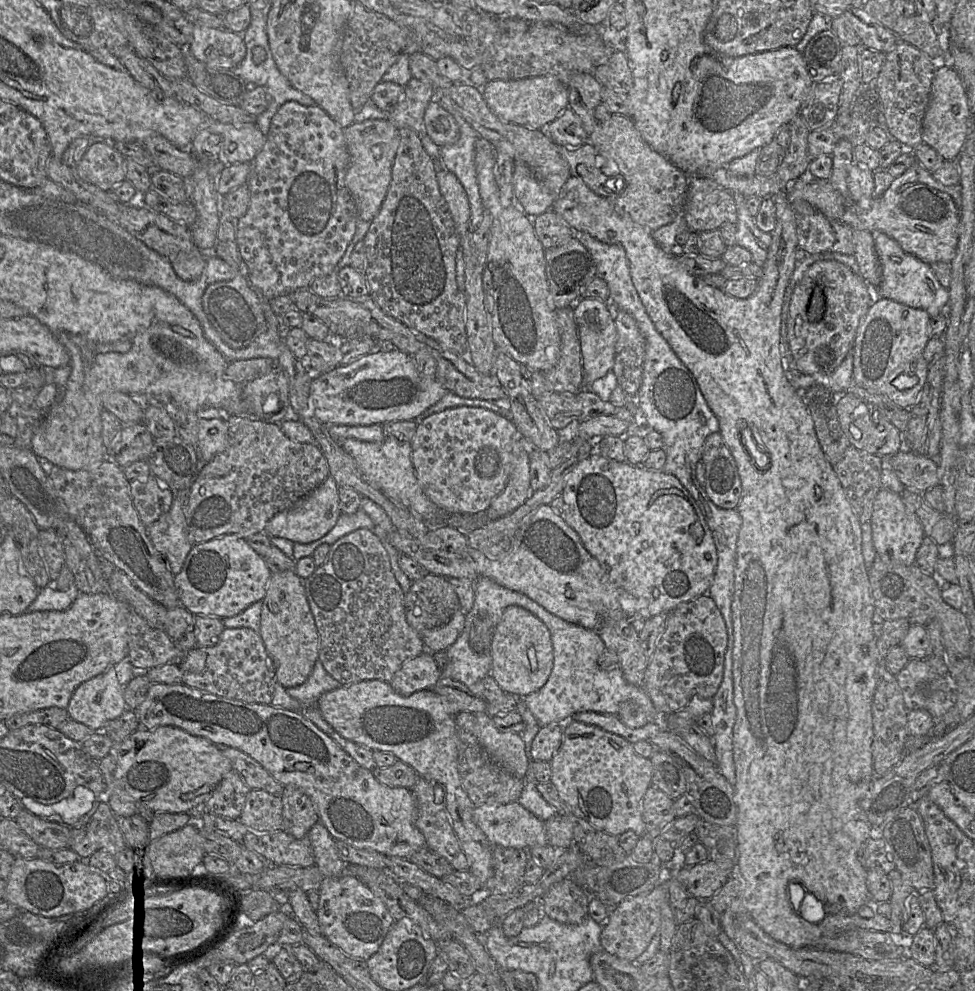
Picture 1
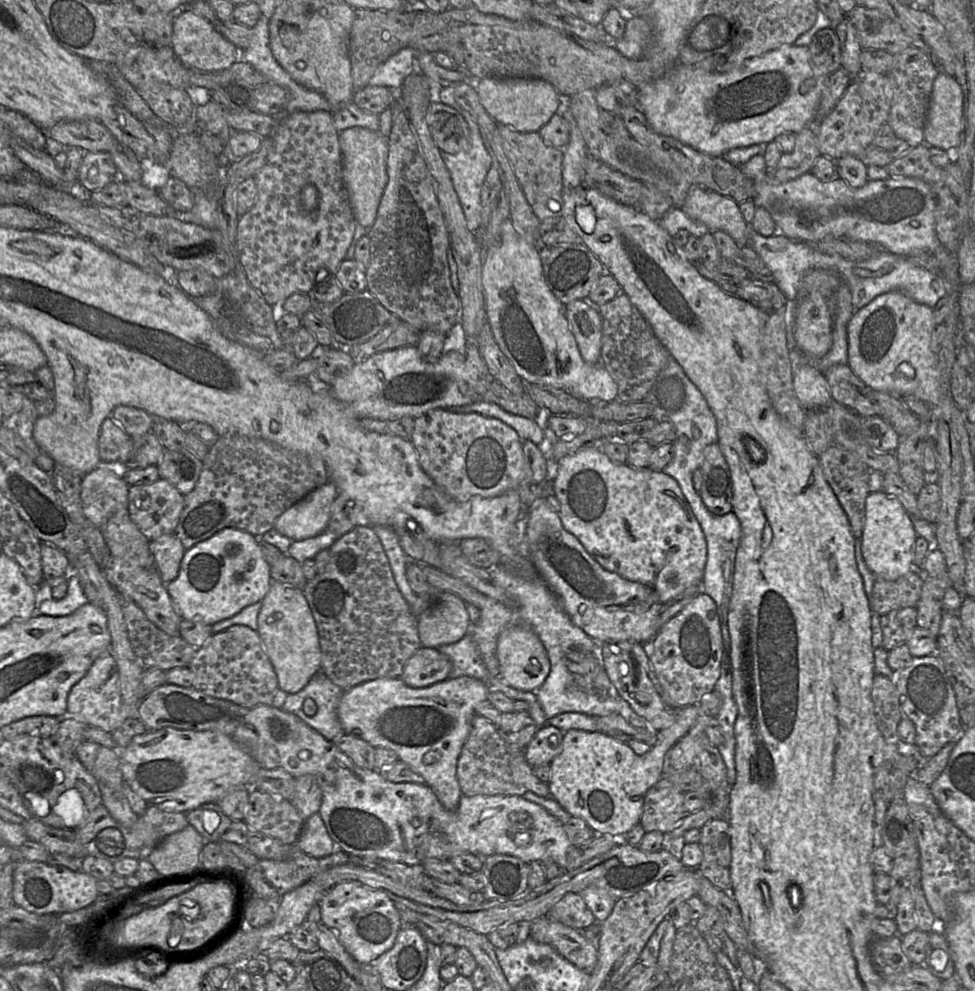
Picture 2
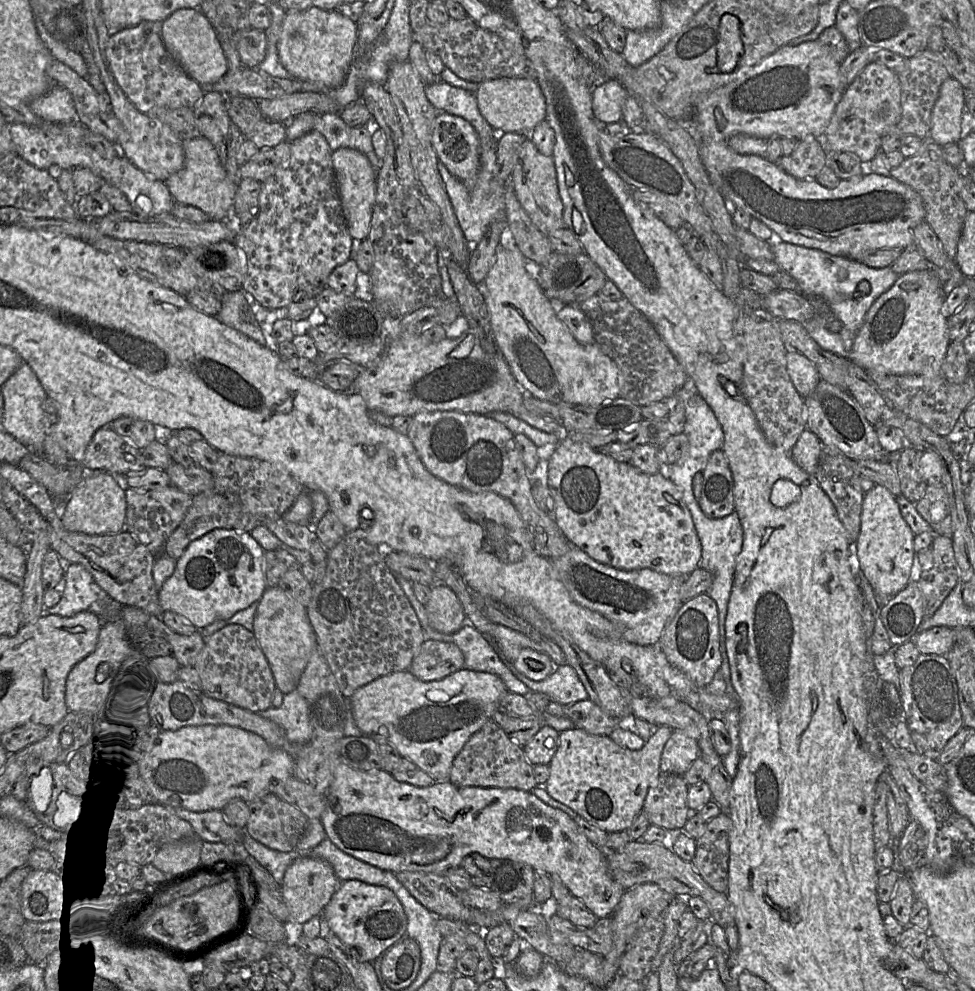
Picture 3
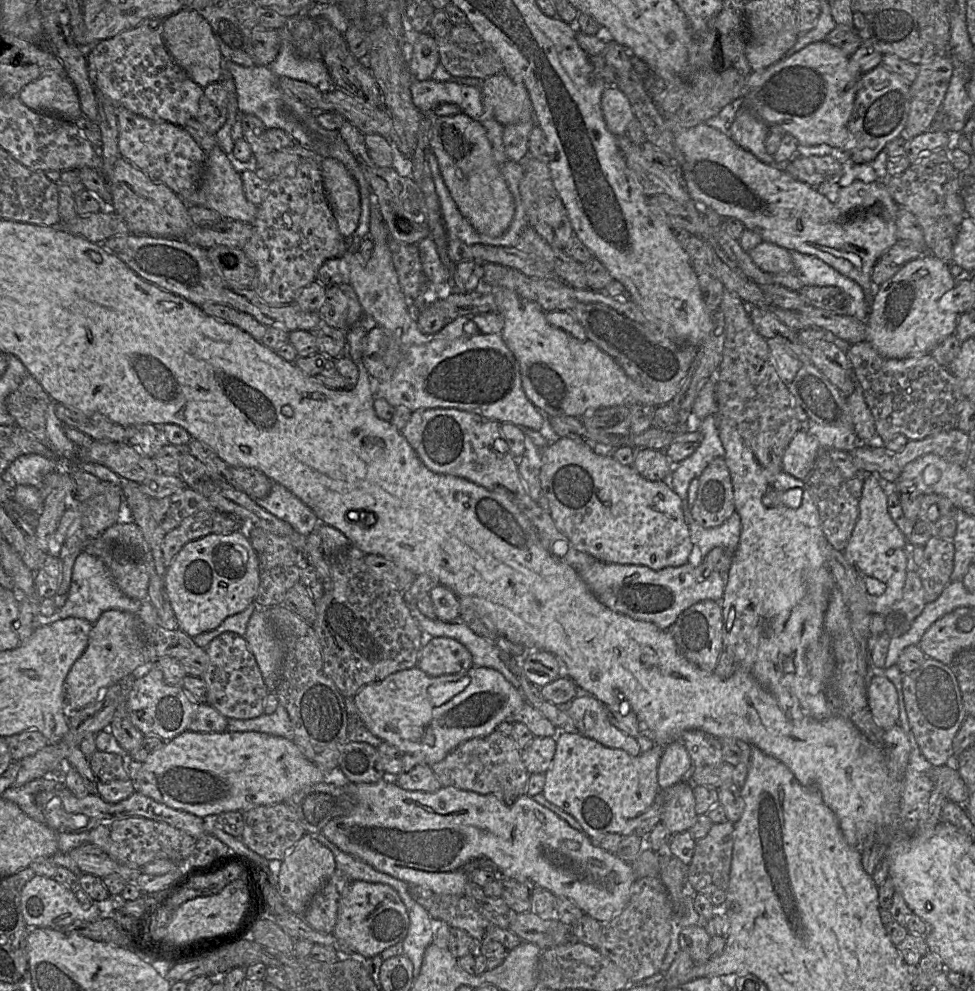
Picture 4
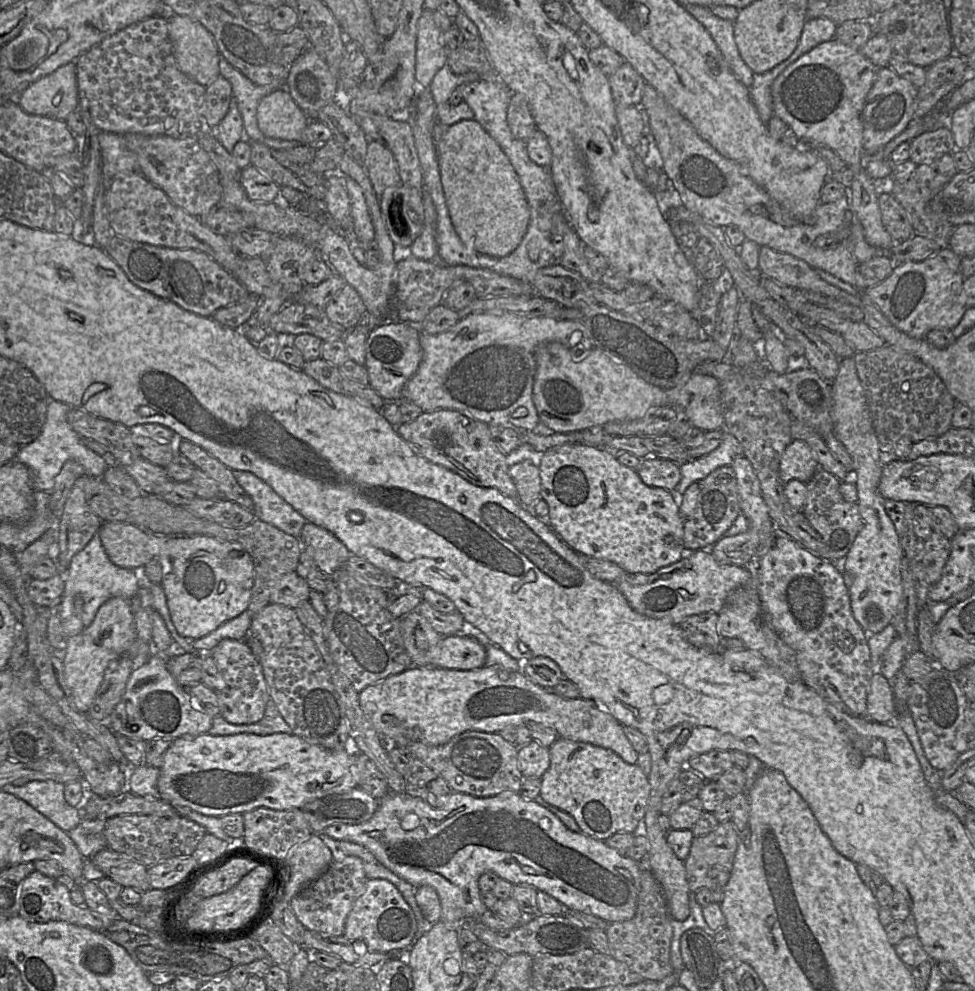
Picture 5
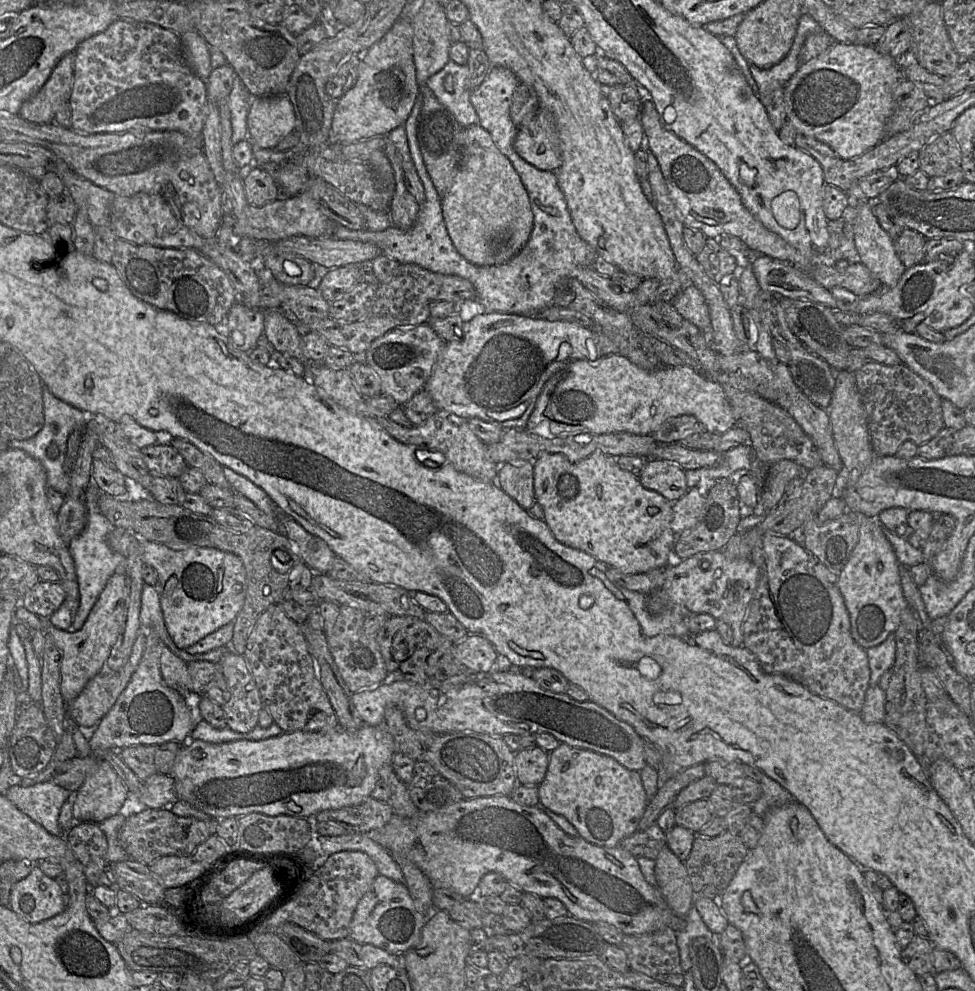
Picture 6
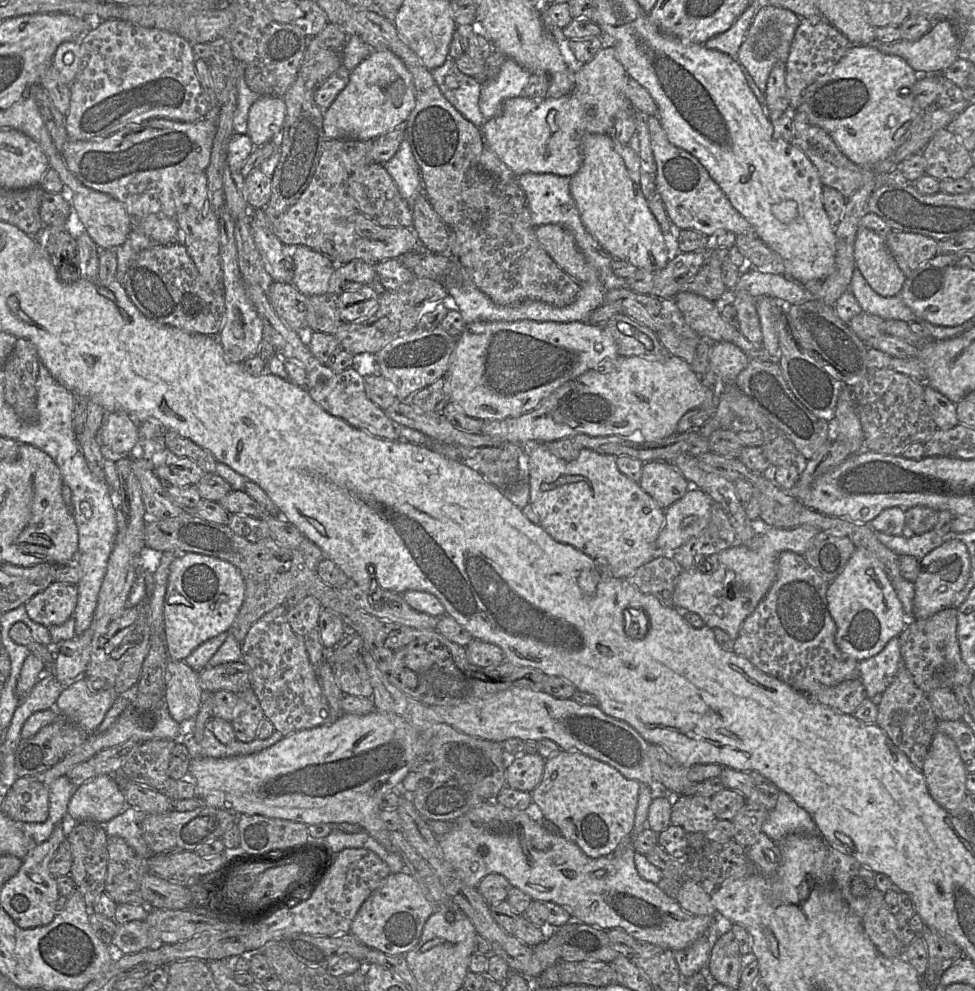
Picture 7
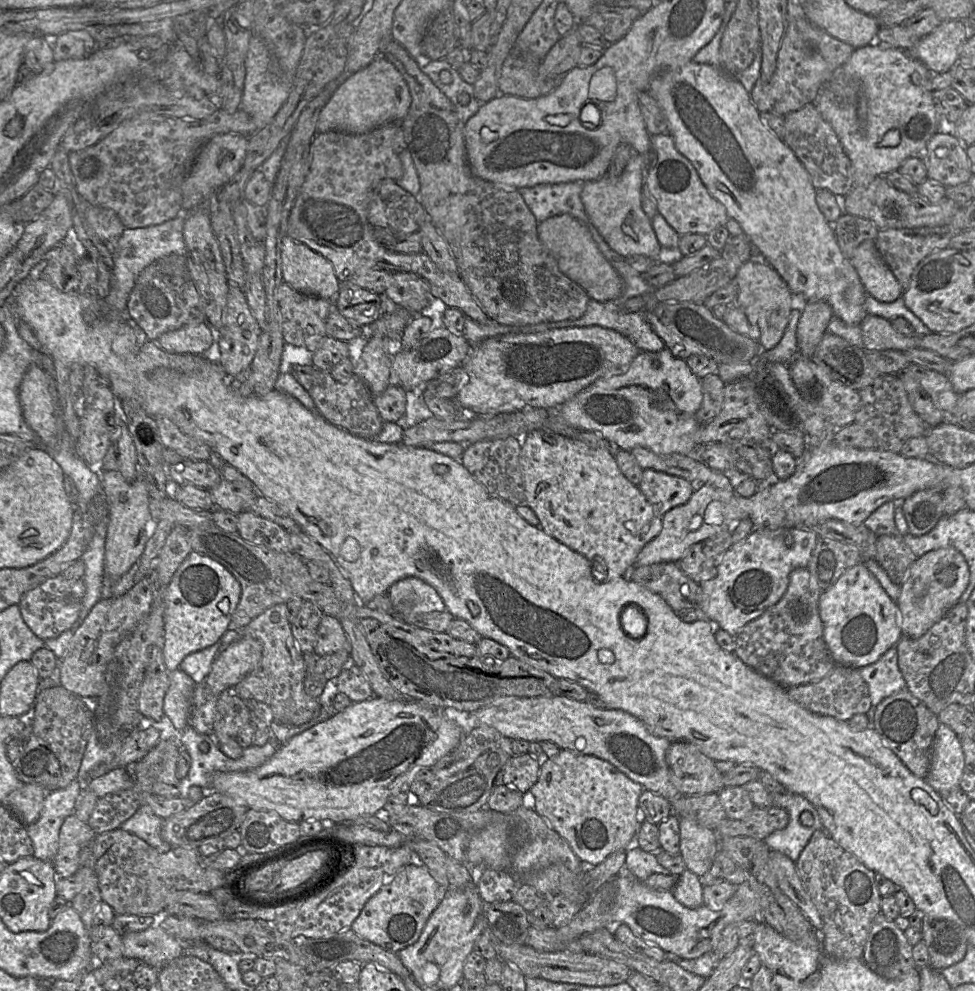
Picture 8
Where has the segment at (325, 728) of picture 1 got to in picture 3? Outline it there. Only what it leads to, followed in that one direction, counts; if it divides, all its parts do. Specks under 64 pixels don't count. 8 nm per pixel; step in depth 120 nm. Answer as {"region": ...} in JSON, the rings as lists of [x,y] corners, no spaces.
{"region":[[[296,690],[284,695],[279,708],[270,707],[259,714],[281,726],[292,743],[306,744],[312,736],[306,700]]]}

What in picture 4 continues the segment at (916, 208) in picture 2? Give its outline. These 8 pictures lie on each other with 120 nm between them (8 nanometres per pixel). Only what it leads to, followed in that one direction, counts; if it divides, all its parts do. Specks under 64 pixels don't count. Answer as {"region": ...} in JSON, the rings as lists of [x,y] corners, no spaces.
{"region":[[[707,124],[672,129],[676,144],[684,156],[681,168],[683,183],[691,199],[700,208],[711,208],[726,219],[738,219],[746,229],[759,234],[765,242],[788,251],[797,251],[819,258],[840,274],[859,284],[871,307],[872,299],[876,295],[876,286],[872,281],[873,267],[883,253],[898,241],[896,219],[899,205],[891,197],[884,182],[865,183],[856,179],[849,186],[841,187],[837,201],[831,202],[816,188],[793,178],[783,166],[773,167],[764,164],[754,154],[740,147],[729,135]]]}

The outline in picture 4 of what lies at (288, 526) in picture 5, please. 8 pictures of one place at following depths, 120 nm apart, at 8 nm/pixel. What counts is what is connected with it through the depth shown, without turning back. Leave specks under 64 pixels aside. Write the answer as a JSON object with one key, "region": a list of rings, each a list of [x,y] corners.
{"region":[[[273,482],[270,493],[255,503],[289,523],[299,534],[308,536],[320,523],[316,514],[286,487]]]}

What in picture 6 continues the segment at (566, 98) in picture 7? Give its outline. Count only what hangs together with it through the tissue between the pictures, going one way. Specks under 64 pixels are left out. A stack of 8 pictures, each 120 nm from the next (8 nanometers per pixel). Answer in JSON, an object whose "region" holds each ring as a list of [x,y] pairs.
{"region":[[[539,106],[534,118],[518,128],[514,149],[536,168],[556,172],[562,158],[554,115]]]}

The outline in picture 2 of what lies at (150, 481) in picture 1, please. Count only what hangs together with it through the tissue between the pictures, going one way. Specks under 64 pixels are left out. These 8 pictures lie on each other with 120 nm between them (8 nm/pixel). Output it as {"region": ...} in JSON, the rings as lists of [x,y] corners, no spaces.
{"region":[[[160,478],[151,484],[129,485],[128,512],[130,519],[150,542],[162,535],[175,533],[183,507],[184,495],[165,479]]]}

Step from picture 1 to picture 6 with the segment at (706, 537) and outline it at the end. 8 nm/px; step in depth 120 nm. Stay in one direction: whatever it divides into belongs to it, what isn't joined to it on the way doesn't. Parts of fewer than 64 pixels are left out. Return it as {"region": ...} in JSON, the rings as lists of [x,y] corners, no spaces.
{"region":[[[594,451],[572,463],[562,453],[543,453],[533,465],[535,502],[543,508],[543,520],[560,543],[584,551],[606,567],[626,575],[664,569],[683,561],[673,554],[677,539],[671,528],[673,503],[661,494],[644,488],[638,477],[620,468],[616,457]]]}

